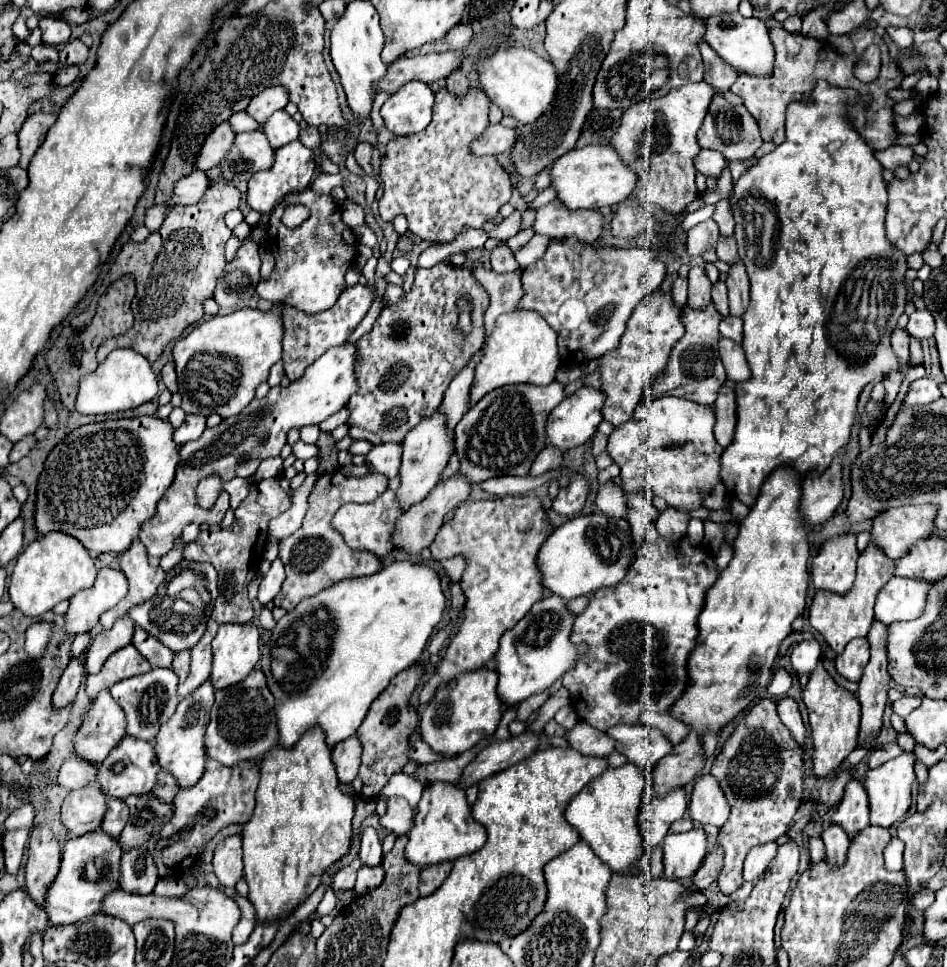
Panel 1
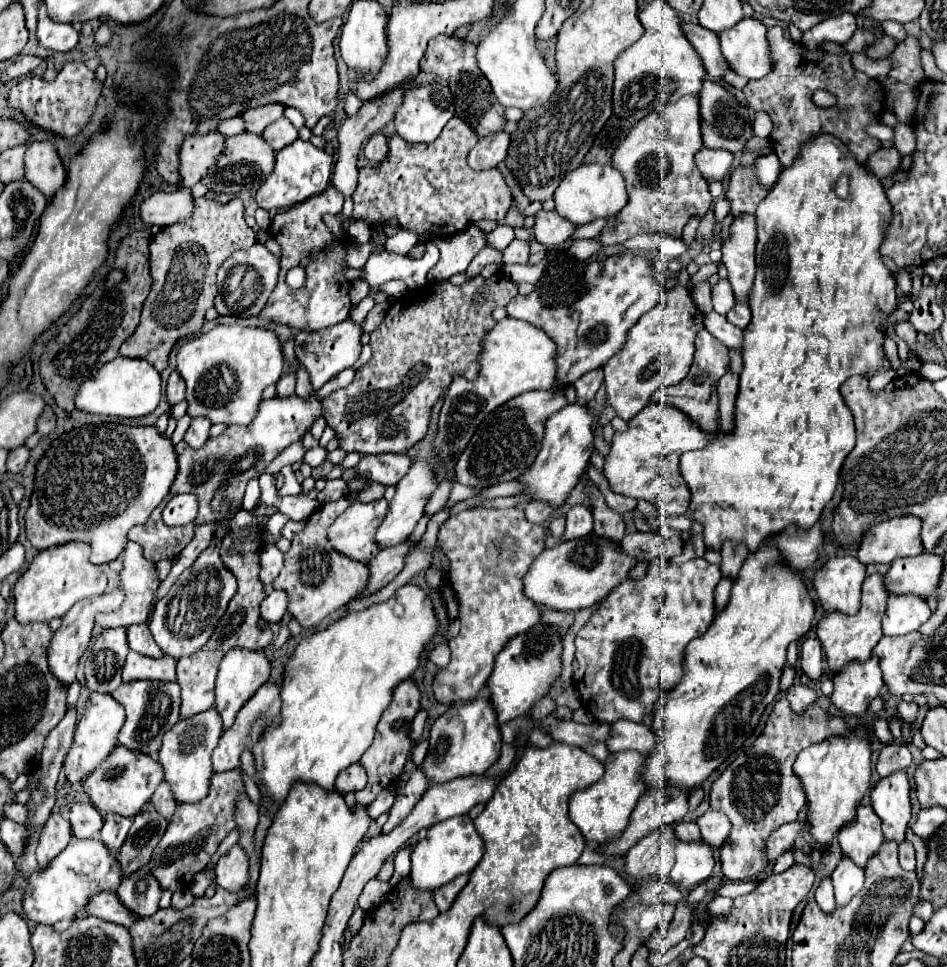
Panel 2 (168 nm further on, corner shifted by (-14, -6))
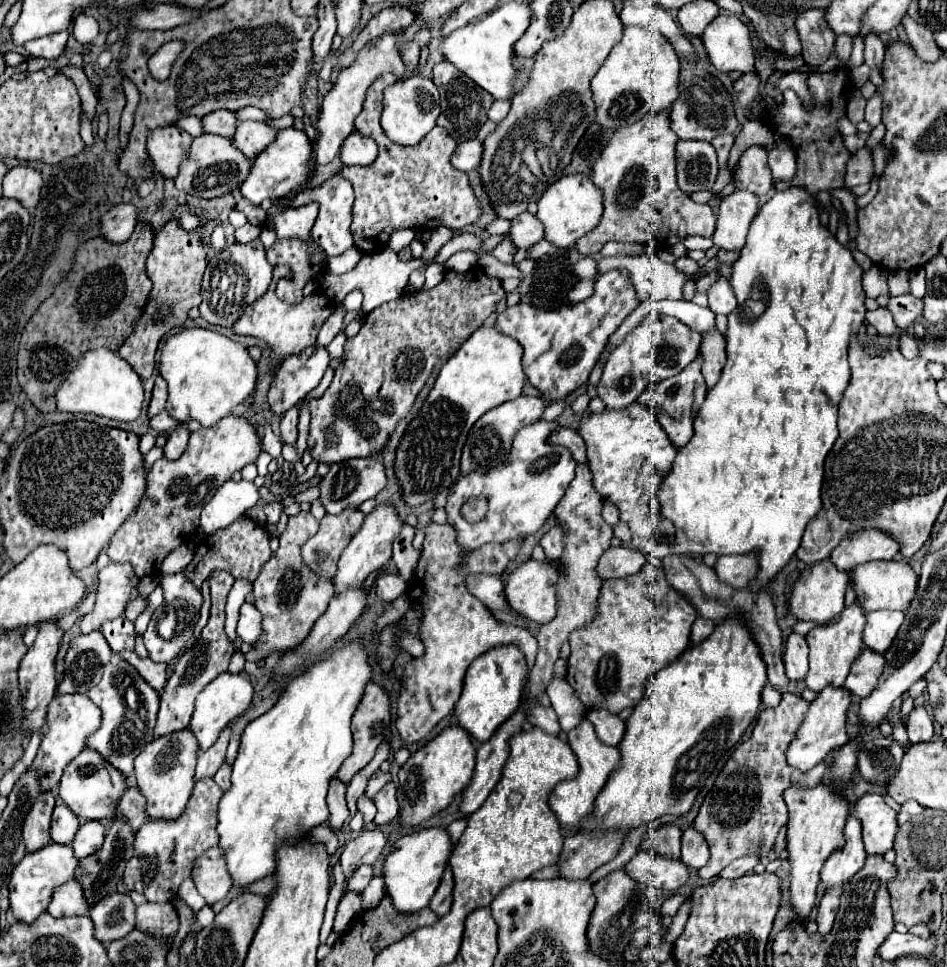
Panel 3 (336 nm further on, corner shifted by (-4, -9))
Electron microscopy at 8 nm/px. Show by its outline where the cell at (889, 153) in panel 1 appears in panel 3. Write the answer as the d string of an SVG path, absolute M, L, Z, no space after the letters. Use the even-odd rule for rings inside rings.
M868 147L858 149L846 167L846 187L856 187L856 185L864 185L870 183L874 177L874 161L872 161L872 153Z

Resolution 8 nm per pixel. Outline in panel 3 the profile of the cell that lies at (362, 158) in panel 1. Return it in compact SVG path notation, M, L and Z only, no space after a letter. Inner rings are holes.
M352 131L342 143L342 163L344 165L370 165L378 155L378 147L372 139Z

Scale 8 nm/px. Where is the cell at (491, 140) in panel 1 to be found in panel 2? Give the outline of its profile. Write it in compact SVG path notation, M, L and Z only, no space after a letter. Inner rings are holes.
M506 132L480 138L478 144L468 154L468 166L474 170L496 168L496 164L500 164L506 158L508 144L510 144L510 136Z

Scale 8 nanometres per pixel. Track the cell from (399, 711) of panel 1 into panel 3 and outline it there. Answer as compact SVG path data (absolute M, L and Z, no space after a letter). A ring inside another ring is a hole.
M370 683L370 685L366 687L364 699L362 699L362 703L360 703L356 715L352 717L354 751L352 751L352 755L342 763L340 771L336 773L340 779L344 779L344 783L350 783L352 777L372 761L372 757L374 757L374 753L376 753L376 747L378 747L380 743L384 743L384 741L390 739L390 721L392 721L392 713L390 713L390 697L388 697L388 693L386 693L380 685Z

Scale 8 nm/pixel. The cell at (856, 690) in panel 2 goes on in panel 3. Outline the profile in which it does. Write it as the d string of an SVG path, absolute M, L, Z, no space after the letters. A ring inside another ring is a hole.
M826 687L822 693L818 693L818 697L810 703L808 715L800 727L800 733L796 735L796 739L790 743L788 749L788 763L792 767L798 767L800 771L808 771L814 765L818 765L820 761L826 759L826 755L832 749L838 749L840 745L844 745L850 737L846 733L846 715L848 709L852 705L852 695L848 689L844 687Z

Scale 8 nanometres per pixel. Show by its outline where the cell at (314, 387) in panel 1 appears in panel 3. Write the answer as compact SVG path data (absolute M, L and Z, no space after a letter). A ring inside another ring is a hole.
M228 415L214 427L202 427L192 433L180 459L160 459L150 467L146 497L140 501L136 513L116 531L106 549L110 561L128 561L138 577L156 575L164 557L196 533L200 511L212 499L216 489L226 483L232 473L256 463L262 451L262 437L256 425L242 415Z

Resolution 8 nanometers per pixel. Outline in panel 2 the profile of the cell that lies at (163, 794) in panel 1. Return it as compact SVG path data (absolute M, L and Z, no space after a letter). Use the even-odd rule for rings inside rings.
M162 782L162 784L156 788L154 796L150 798L150 804L154 804L156 812L162 814L166 820L170 820L170 816L174 814L176 806L178 806L178 802L174 800L174 796L172 796L172 792L170 792L170 786L168 786L166 782Z

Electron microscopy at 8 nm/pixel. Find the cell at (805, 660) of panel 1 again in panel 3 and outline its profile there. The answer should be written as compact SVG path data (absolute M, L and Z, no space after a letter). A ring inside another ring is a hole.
M790 633L786 639L786 651L784 651L784 663L786 663L786 677L790 681L804 679L808 673L808 643L802 635Z

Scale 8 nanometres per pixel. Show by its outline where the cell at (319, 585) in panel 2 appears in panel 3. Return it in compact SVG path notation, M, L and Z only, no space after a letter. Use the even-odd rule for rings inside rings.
M300 511L298 515L288 519L286 531L280 535L280 547L272 553L270 561L264 563L258 579L254 581L254 597L256 607L260 607L264 615L264 629L254 643L254 651L246 653L248 661L264 659L274 651L288 651L286 647L300 645L308 633L312 631L316 619L324 615L330 599L336 595L336 587L330 579L320 579L302 559L302 545L318 531L318 521L310 511Z

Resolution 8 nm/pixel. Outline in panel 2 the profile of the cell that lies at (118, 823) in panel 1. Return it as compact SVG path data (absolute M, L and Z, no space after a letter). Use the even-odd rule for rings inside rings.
M106 814L104 816L100 840L106 844L106 848L110 848L110 852L118 852L118 848L124 844L130 824L132 824L132 820L126 816L118 816L118 814Z

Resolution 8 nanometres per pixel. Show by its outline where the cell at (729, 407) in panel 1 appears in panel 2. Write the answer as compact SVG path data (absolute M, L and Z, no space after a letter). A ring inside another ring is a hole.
M732 370L726 372L726 376L722 376L722 380L718 380L718 404L720 404L720 428L730 432L732 424L734 424L734 402L736 402L736 394L738 394L738 374L734 374Z

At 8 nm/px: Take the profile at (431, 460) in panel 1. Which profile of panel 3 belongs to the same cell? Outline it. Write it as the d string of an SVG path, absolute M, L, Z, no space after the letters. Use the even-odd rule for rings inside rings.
M388 501L376 505L372 509L372 513L366 515L360 531L354 535L350 545L342 551L342 557L338 561L338 571L334 575L336 591L340 593L340 591L346 591L348 587L362 585L372 571L376 571L384 563L388 563L390 557L392 557L392 543L400 535L400 529L402 529L402 521L400 521L400 515L394 509L394 505L388 503Z

